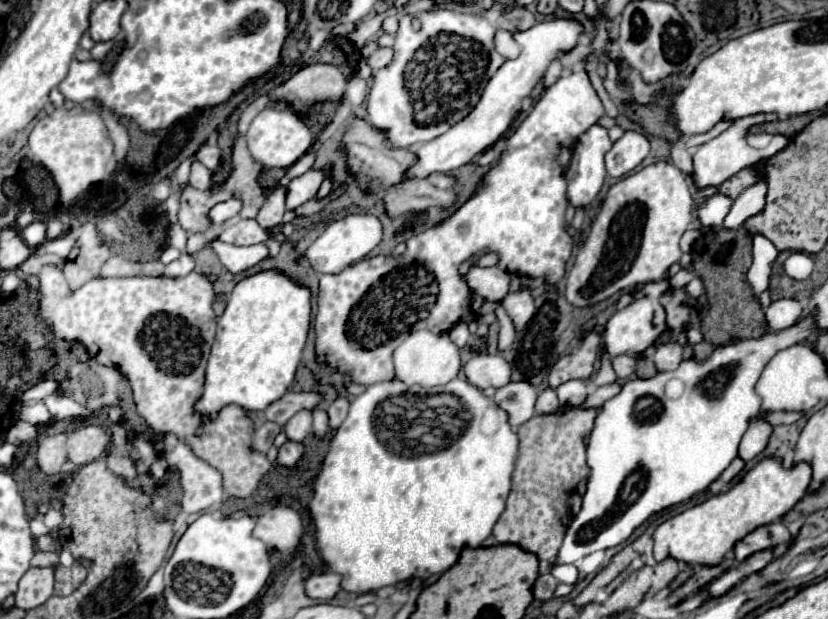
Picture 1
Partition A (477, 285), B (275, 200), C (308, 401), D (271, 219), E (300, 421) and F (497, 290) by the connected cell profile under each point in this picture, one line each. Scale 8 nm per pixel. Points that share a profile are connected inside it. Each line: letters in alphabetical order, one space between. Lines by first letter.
A F
B D
C
E

